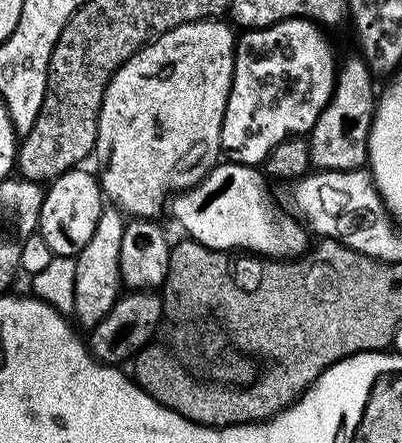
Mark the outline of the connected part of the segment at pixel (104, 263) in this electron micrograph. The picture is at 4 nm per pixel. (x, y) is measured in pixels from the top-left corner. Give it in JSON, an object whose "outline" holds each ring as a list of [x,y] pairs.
{"outline":[[[106,208],[98,216],[98,226],[94,228],[94,236],[76,255],[74,268],[74,308],[72,314],[75,321],[81,322],[85,328],[96,326],[114,308],[117,298],[122,293],[120,269],[118,268],[118,251],[122,248],[122,232],[125,215],[115,208]]]}

